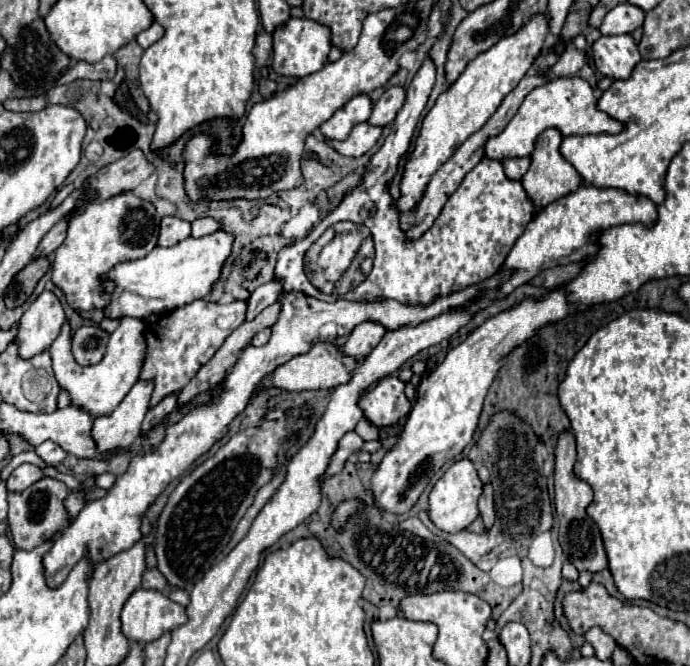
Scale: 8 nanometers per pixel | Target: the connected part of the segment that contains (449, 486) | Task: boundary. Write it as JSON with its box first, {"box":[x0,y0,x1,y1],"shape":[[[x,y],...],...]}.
{"box":[429,459,483,533],"shape":[[[469,459],[455,461],[429,493],[429,519],[435,523],[437,529],[445,533],[457,533],[467,529],[479,517],[477,499],[481,495],[481,489],[483,489],[483,483],[477,477],[475,465]]]}

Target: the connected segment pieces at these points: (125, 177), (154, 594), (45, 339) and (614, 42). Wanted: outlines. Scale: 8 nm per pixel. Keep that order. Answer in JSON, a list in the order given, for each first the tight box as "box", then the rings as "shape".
[{"box":[87,149,155,199],"shape":[[[133,149],[127,157],[101,167],[87,183],[91,183],[91,193],[103,199],[135,189],[155,171],[153,163],[145,157],[141,149]]]},{"box":[121,589,187,643],"shape":[[[137,589],[121,613],[121,629],[129,641],[149,643],[159,639],[163,633],[187,621],[185,607],[171,601],[163,591]]]},{"box":[15,291,65,359],"shape":[[[43,291],[37,301],[21,317],[19,333],[15,341],[19,343],[19,355],[29,359],[53,343],[65,321],[63,307],[53,291]]]},{"box":[591,35,641,79],"shape":[[[601,35],[591,45],[591,55],[597,71],[611,79],[627,79],[641,61],[639,47],[631,35]]]}]

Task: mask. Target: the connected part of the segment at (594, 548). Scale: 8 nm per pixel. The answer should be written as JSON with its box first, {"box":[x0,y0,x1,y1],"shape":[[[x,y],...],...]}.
{"box":[555,433,607,573],"shape":[[[563,433],[559,437],[557,449],[555,449],[555,507],[557,507],[557,517],[559,517],[559,543],[565,551],[565,555],[569,557],[569,561],[579,571],[599,573],[599,571],[607,569],[607,553],[603,547],[599,527],[585,511],[593,501],[593,489],[589,483],[581,481],[575,475],[575,471],[573,471],[575,461],[577,461],[575,437],[571,433]]]}

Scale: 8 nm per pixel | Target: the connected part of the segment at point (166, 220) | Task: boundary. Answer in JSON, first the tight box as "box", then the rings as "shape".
{"box":[159,217,191,247],"shape":[[[163,217],[161,219],[161,233],[159,233],[159,245],[171,247],[191,235],[191,223],[179,217]]]}

